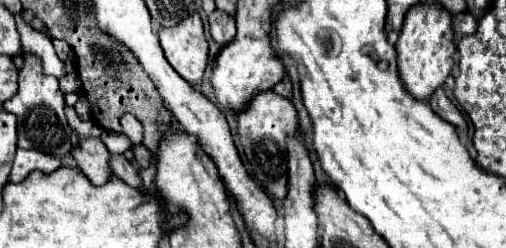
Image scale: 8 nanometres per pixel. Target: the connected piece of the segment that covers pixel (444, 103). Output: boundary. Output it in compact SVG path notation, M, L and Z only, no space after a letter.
M438 89L438 91L430 97L430 107L432 107L432 111L434 111L438 117L442 117L444 121L452 123L462 137L466 135L466 129L468 129L466 119L464 119L462 113L456 109L456 105L444 95L442 89Z

